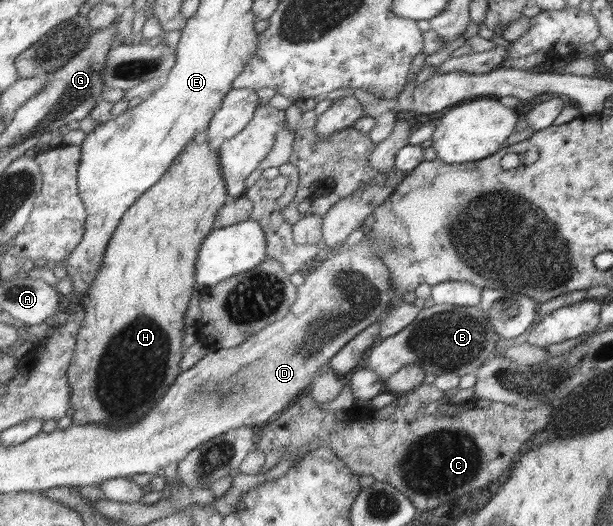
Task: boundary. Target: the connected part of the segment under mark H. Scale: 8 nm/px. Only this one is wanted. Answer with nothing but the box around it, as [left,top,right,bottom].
[65,139,226,429]

